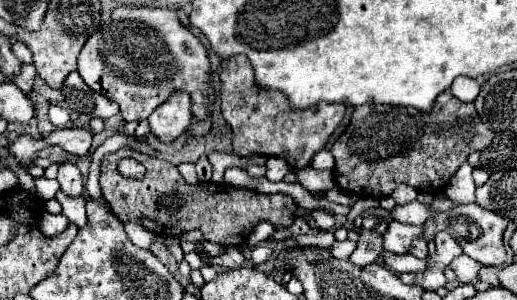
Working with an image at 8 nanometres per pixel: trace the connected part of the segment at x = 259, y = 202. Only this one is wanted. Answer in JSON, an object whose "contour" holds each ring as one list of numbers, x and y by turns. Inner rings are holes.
{"contour":[[122,148,102,158,100,188,104,200,122,222,140,224,158,236,180,236,188,230,200,230,208,242,216,242,222,246,242,246,256,224,262,220,274,224,276,230,284,230,292,226,298,210,298,204,288,194,262,194,248,188,212,182,200,182,192,186,180,176,174,164,132,148],[122,158,138,160,146,168,144,178,124,178,116,170,118,160]]}

